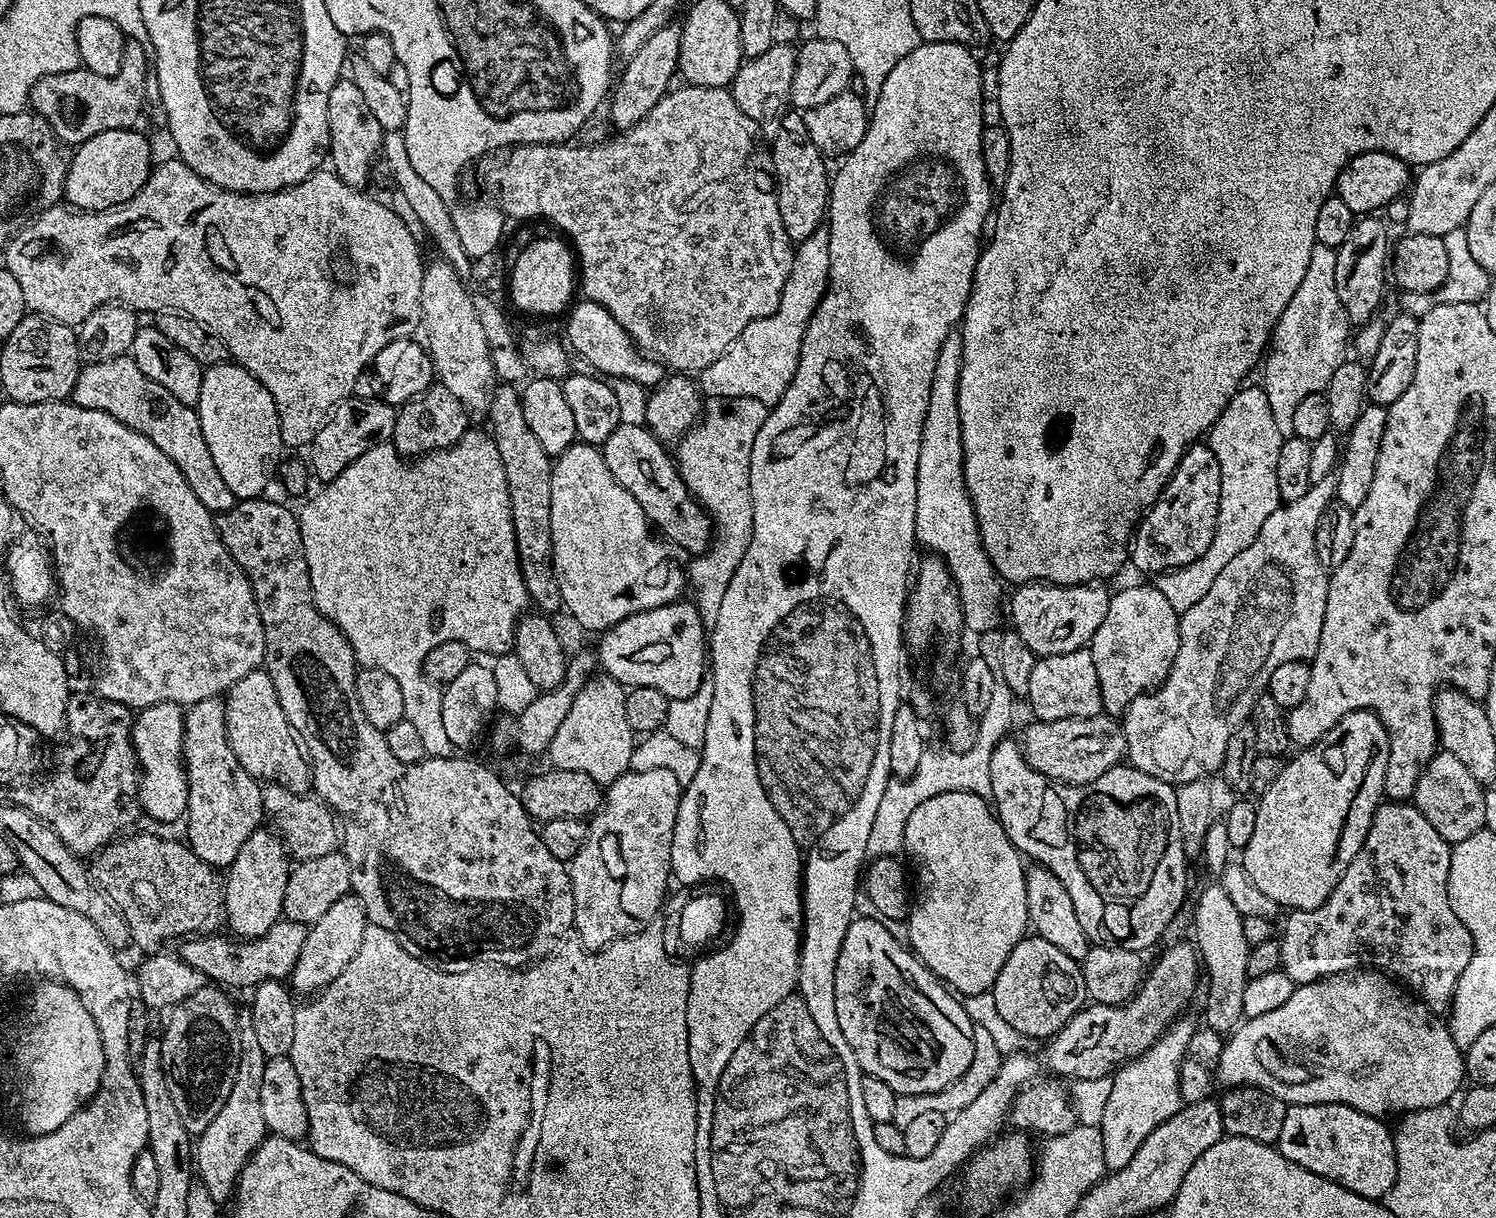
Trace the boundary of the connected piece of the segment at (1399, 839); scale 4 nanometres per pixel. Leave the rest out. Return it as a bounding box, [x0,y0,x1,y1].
[1278,803,1476,1014]

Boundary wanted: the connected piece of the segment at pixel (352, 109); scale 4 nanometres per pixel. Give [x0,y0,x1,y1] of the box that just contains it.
[326,78,382,189]

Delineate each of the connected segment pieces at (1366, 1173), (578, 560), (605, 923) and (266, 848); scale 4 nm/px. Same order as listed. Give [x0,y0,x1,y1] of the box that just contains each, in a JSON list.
[[1278,1104,1396,1200],[550,442,650,634],[568,770,682,948],[223,830,290,938]]

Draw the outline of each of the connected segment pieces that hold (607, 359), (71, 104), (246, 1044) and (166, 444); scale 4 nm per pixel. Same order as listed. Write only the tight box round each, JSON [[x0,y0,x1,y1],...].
[[566,298,662,386],[30,40,150,146],[194,1007,266,1202],[70,355,238,514]]

